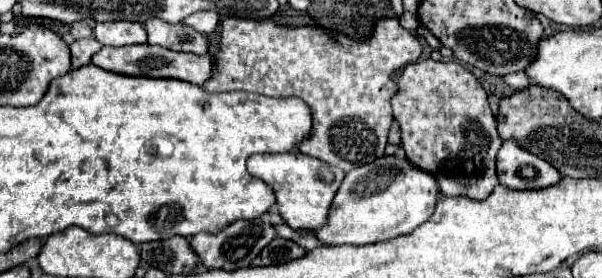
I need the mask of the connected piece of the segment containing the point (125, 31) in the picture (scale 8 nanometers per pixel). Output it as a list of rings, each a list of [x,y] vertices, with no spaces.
[[[96,22],[94,36],[104,46],[128,46],[128,44],[144,44],[146,30],[138,22]]]

